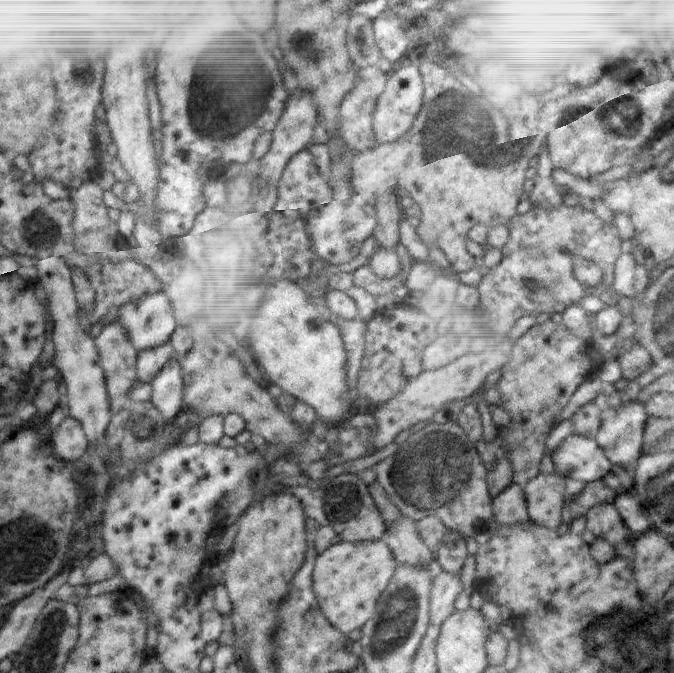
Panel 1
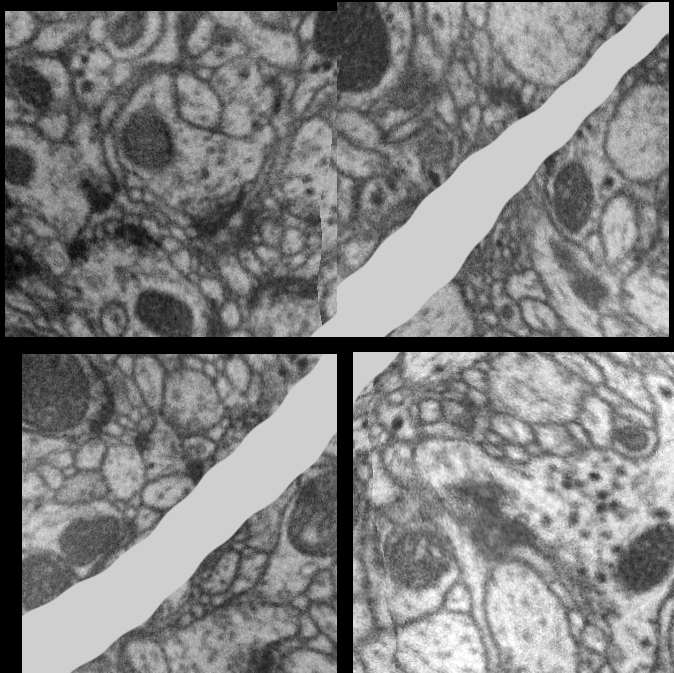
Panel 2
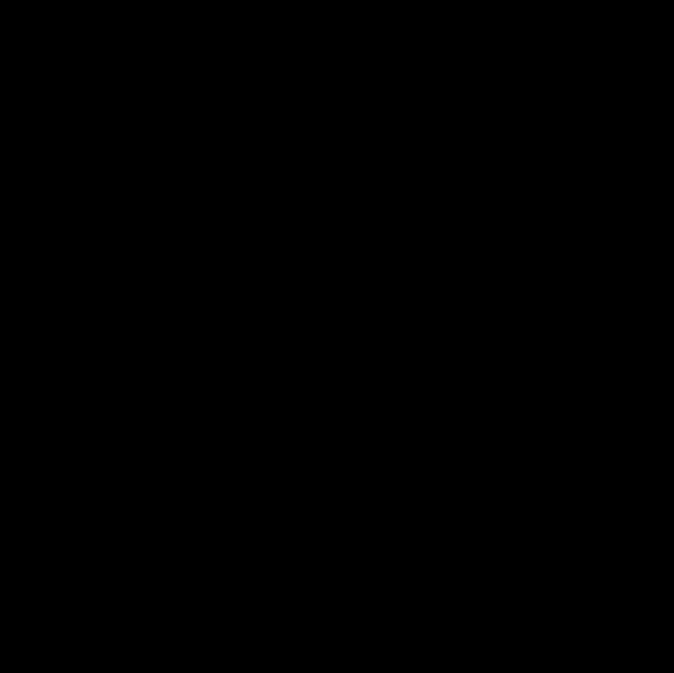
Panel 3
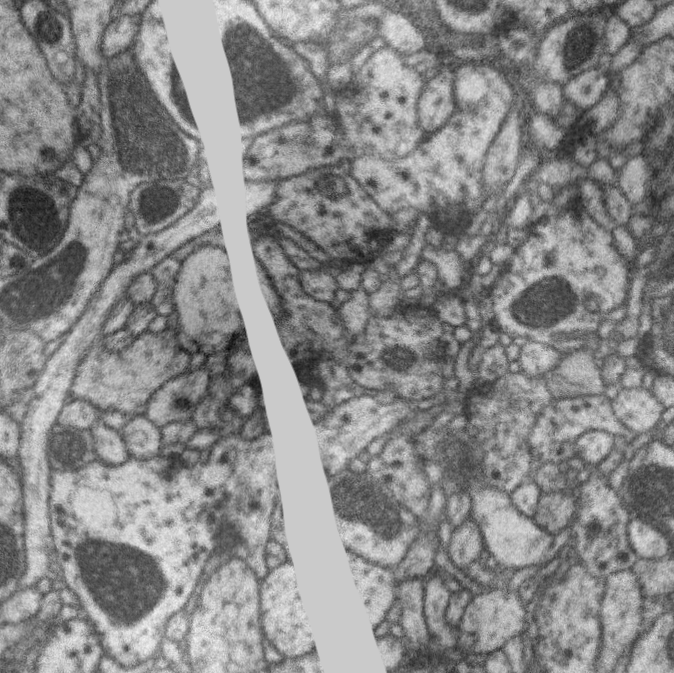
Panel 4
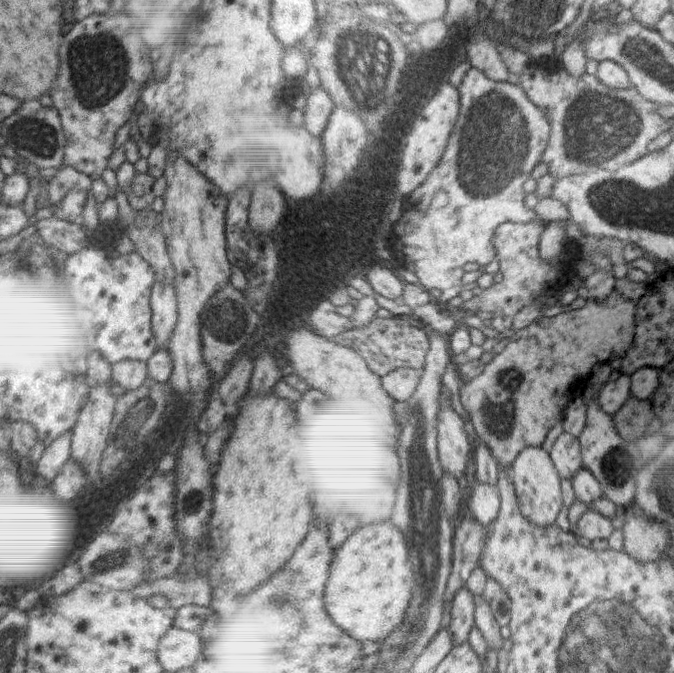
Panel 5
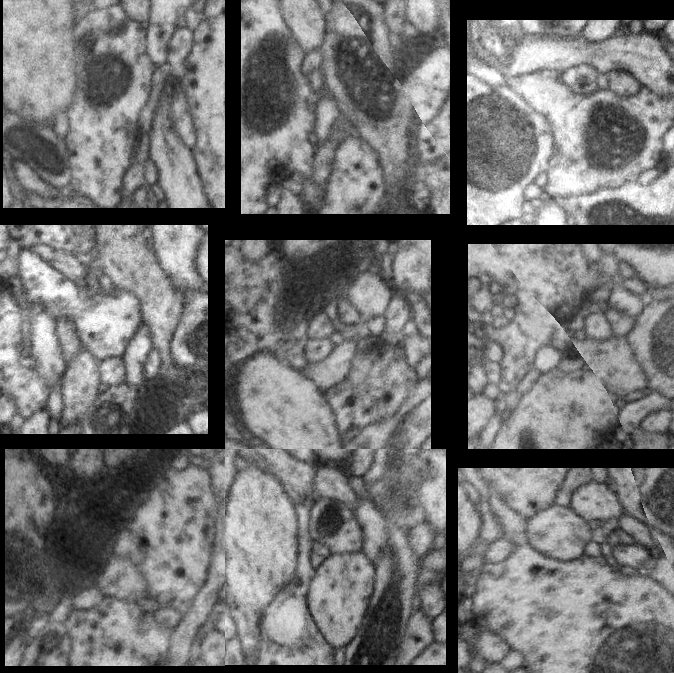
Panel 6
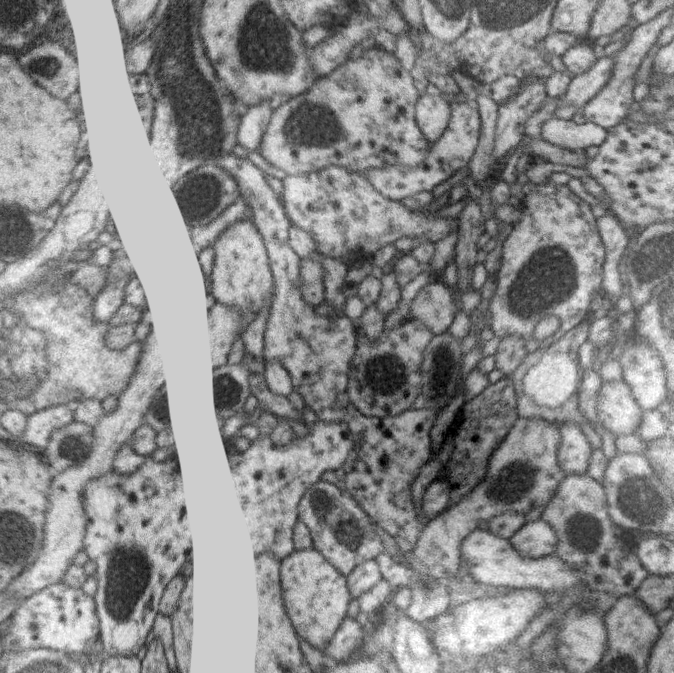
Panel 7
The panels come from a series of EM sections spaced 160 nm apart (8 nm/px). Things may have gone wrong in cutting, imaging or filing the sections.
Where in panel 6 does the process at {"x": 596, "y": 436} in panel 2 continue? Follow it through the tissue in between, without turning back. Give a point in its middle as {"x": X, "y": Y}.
{"x": 140, "y": 346}

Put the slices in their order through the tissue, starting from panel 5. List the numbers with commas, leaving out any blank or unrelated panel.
5, 6, 1, 2, 4, 7

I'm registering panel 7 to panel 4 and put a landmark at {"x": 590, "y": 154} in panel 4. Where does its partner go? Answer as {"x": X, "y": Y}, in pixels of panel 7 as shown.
{"x": 569, "y": 163}

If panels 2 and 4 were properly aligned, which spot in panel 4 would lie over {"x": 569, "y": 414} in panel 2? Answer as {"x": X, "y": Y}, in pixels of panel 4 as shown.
{"x": 127, "y": 412}

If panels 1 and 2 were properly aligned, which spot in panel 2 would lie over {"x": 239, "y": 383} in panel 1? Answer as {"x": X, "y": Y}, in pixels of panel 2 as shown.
{"x": 488, "y": 386}

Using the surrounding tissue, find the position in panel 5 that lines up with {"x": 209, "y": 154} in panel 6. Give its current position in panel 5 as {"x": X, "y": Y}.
{"x": 203, "y": 133}

